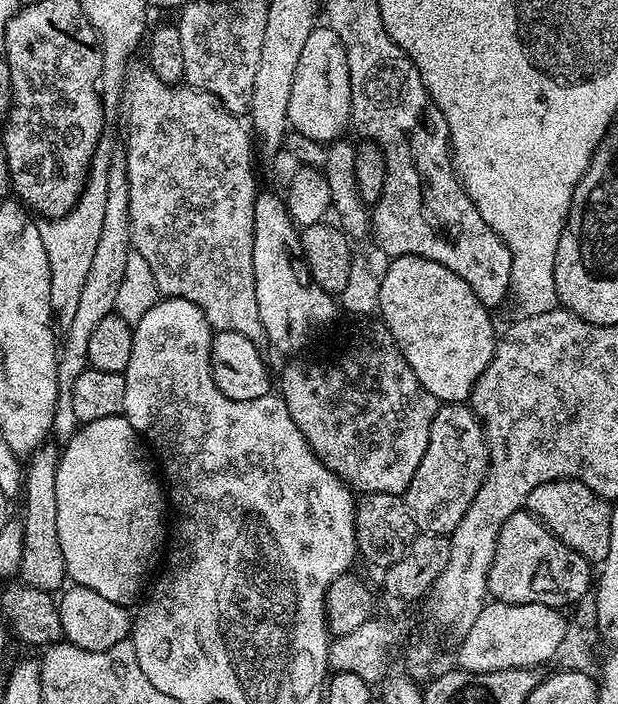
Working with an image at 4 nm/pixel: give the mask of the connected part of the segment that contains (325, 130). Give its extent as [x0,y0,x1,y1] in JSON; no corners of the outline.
[288,26,352,142]

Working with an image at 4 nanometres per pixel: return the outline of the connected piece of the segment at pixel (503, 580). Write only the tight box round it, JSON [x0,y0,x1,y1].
[488,510,594,609]

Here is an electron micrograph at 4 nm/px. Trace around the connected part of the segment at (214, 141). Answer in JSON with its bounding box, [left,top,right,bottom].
[122,70,265,346]

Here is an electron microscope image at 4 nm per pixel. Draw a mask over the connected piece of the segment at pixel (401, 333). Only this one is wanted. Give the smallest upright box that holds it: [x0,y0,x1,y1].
[378,256,498,404]

